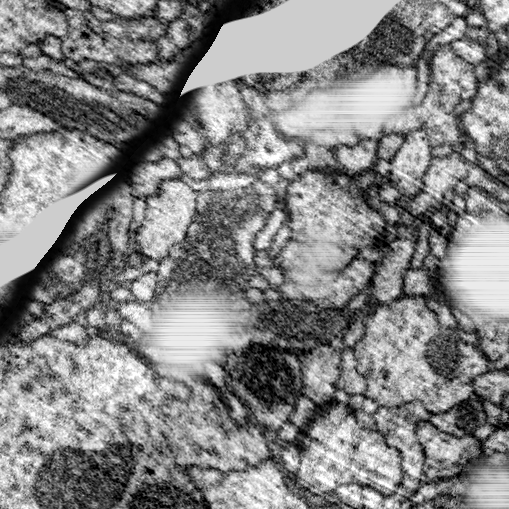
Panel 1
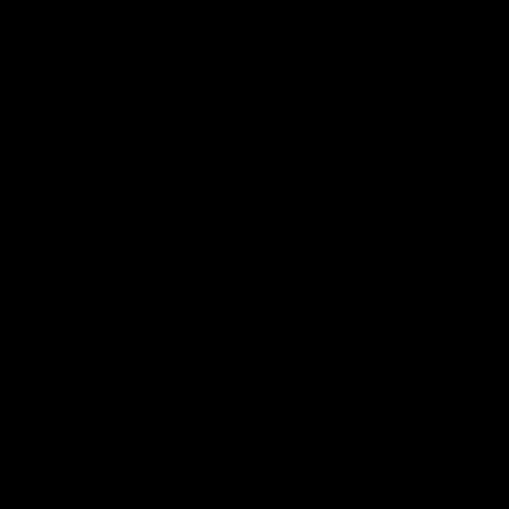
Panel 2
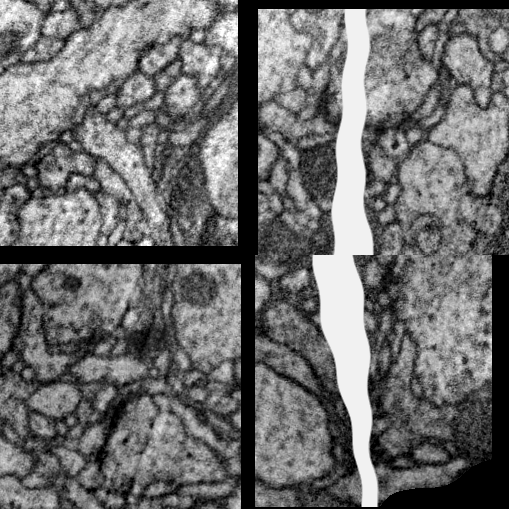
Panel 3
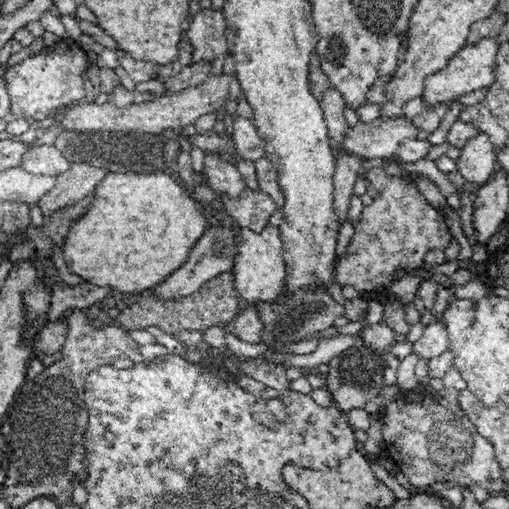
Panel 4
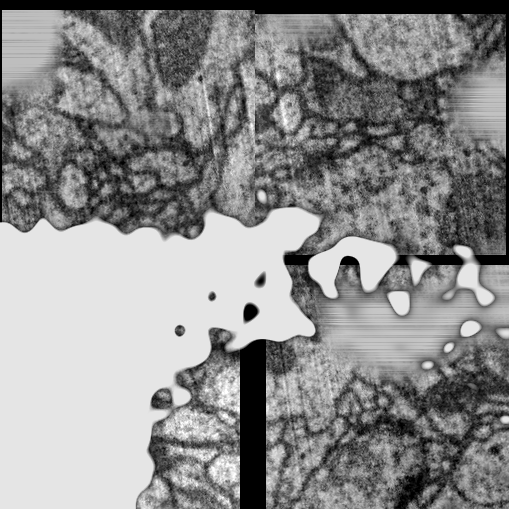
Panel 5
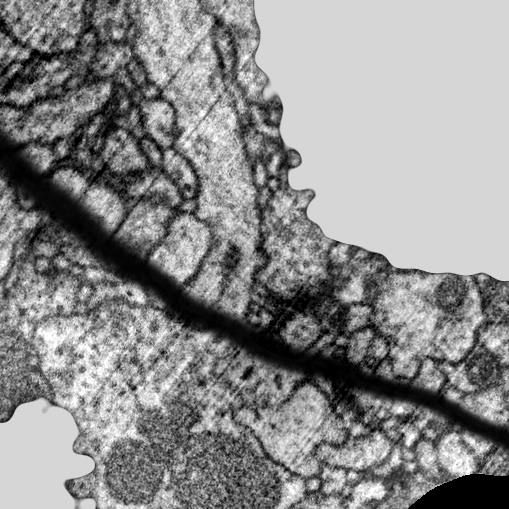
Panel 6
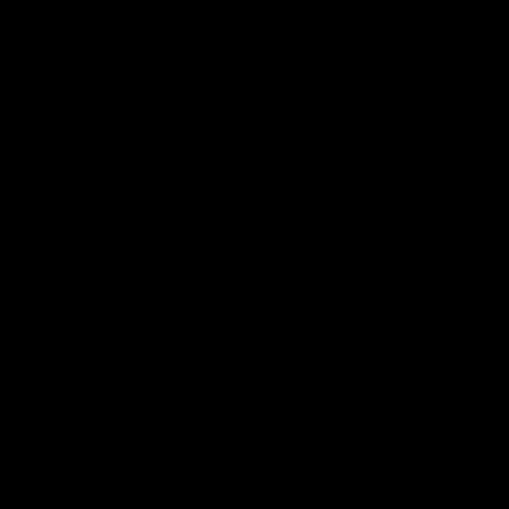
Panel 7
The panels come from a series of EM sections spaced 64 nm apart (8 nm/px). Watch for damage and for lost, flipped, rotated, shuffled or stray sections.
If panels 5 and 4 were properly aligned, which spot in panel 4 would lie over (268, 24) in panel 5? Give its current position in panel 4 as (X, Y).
(274, 237)

